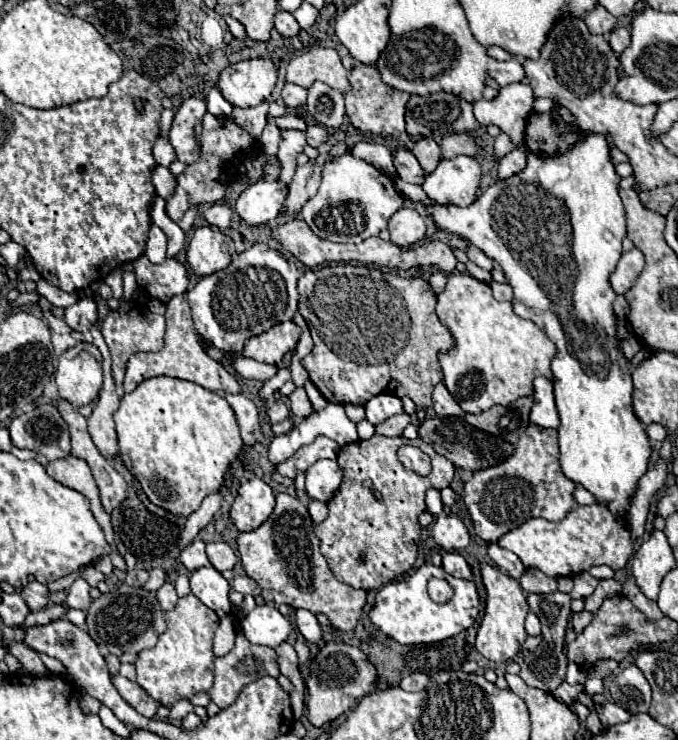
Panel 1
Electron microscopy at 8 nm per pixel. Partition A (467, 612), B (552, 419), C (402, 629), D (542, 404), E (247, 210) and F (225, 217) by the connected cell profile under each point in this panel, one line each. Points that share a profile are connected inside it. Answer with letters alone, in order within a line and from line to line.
A C
B D
E
F

